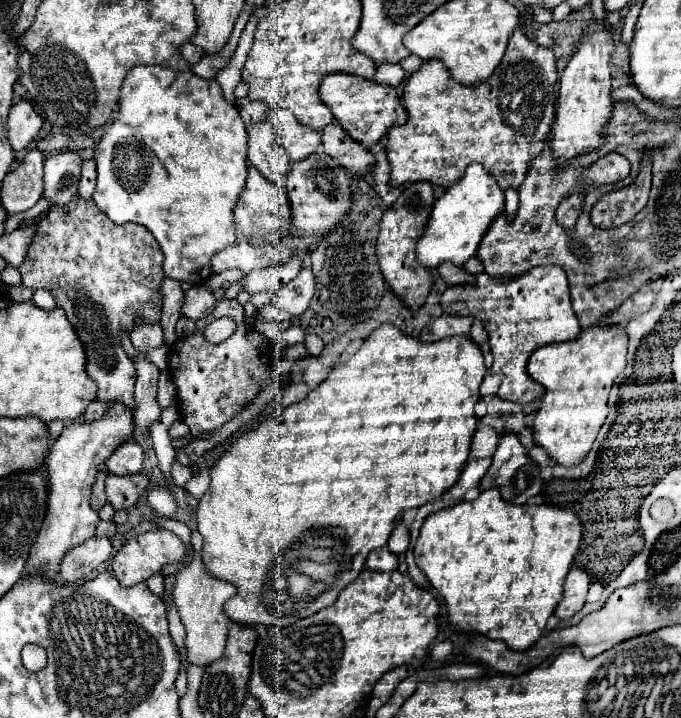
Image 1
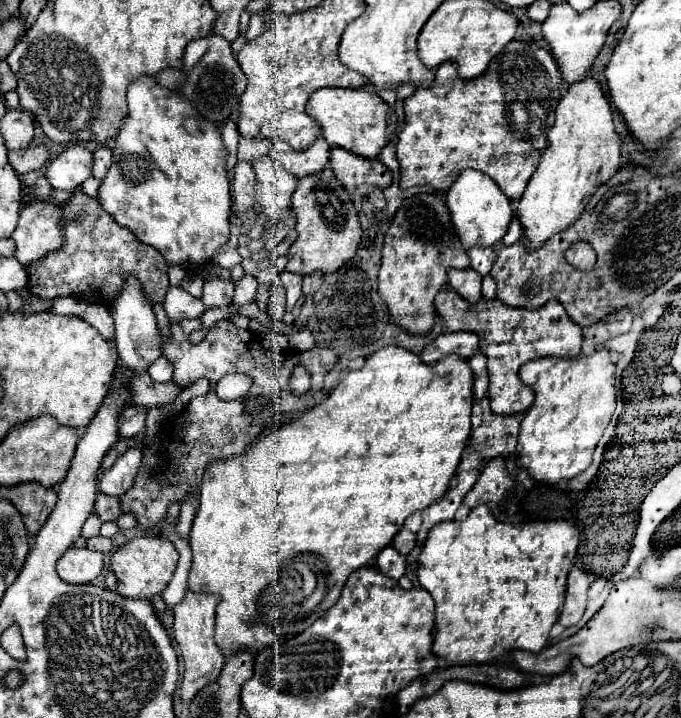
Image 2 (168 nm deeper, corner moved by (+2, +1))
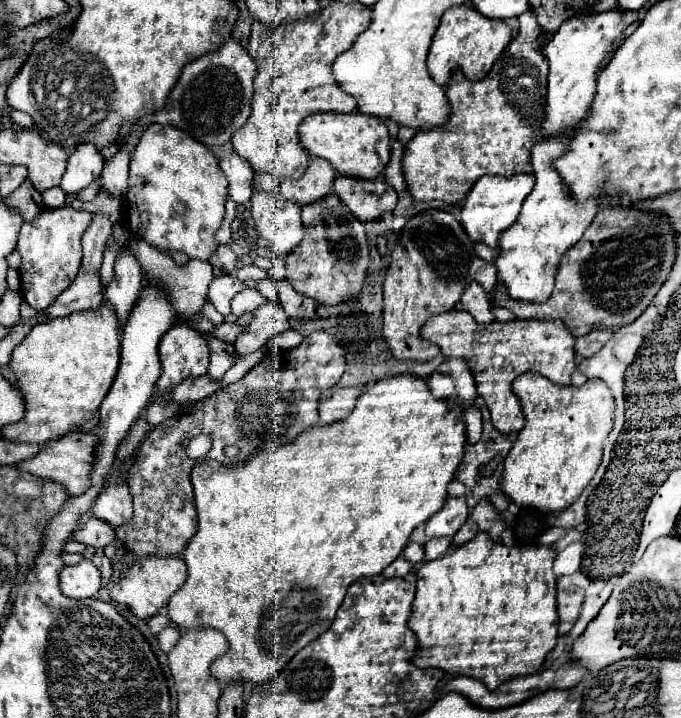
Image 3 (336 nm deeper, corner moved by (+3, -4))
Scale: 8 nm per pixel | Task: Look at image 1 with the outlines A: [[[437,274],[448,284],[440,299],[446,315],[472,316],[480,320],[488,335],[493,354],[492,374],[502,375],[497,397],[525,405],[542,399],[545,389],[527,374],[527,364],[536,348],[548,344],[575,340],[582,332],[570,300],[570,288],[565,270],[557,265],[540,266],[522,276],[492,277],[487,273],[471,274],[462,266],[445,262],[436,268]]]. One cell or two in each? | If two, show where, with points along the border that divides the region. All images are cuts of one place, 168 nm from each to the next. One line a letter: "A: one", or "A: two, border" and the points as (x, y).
A: two, border (476, 275), (471, 284), (454, 284), (448, 287)

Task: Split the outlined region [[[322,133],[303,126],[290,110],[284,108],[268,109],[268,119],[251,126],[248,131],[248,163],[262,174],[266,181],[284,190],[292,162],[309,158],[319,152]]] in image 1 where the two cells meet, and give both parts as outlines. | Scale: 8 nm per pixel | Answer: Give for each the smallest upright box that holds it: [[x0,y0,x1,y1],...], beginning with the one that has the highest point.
[[268,109,322,162],[247,119,292,190]]

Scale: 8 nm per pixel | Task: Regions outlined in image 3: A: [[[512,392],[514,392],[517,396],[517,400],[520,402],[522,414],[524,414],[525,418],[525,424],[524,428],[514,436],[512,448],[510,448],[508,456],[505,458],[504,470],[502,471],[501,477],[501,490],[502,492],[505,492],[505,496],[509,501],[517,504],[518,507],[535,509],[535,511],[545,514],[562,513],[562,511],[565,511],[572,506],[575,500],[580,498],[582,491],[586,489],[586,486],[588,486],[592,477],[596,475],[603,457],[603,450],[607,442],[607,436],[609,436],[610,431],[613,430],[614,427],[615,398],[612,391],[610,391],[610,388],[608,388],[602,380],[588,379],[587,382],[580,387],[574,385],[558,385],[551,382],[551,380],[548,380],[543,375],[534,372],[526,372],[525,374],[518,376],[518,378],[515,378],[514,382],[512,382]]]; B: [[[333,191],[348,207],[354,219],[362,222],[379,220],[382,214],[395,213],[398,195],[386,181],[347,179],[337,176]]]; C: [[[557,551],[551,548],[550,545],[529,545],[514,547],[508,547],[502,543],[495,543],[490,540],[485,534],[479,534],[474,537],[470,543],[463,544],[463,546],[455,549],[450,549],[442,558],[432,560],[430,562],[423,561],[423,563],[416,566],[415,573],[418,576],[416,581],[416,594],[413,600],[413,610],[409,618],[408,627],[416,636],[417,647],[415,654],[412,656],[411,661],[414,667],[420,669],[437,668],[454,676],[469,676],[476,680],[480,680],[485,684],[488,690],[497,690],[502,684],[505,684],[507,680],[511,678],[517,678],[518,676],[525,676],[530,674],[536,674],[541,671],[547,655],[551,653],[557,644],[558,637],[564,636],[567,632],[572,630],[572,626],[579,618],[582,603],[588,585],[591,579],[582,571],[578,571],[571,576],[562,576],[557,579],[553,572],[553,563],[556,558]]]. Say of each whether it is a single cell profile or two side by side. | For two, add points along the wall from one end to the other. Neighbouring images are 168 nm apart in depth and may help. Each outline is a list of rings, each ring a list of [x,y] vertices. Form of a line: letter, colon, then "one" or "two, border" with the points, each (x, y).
A: one
B: one
C: two, border (557, 579), (555, 603), (559, 635)

